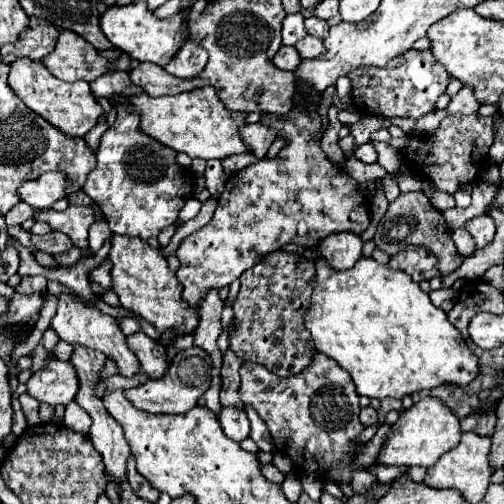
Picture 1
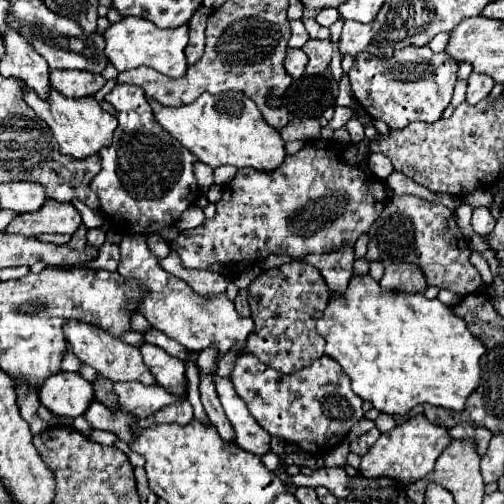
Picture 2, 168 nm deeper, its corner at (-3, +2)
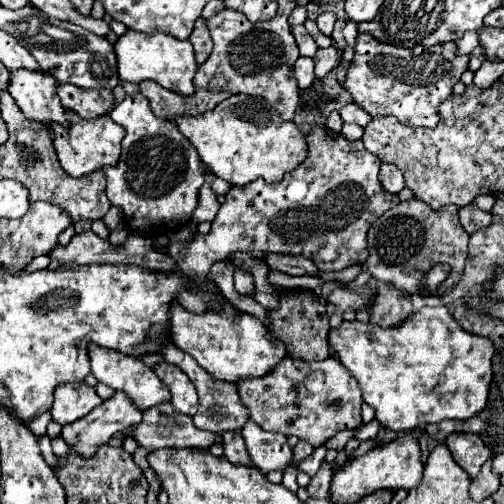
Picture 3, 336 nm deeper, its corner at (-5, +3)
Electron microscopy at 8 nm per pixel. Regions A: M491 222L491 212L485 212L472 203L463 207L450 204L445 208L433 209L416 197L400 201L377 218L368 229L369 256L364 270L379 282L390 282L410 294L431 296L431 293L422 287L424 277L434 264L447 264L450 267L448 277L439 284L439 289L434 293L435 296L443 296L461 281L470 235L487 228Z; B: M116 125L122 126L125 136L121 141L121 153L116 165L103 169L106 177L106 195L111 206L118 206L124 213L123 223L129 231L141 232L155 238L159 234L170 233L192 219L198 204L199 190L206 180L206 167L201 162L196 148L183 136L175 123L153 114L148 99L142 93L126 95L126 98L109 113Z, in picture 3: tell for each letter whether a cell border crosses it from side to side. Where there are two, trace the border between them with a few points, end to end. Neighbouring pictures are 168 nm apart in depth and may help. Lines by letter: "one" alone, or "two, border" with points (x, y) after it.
A: two, border (459, 207), (458, 221), (469, 235)
B: one

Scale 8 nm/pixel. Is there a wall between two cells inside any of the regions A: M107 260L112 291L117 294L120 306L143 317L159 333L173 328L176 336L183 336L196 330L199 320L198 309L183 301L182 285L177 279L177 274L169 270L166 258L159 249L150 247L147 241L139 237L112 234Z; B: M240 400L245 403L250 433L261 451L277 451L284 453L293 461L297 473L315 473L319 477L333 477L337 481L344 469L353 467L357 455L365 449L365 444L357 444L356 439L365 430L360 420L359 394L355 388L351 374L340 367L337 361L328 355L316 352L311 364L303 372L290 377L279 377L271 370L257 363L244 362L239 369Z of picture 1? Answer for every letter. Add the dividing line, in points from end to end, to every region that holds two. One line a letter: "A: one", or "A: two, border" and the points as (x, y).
A: one
B: two, border (245, 405), (248, 404), (266, 426), (274, 450)

